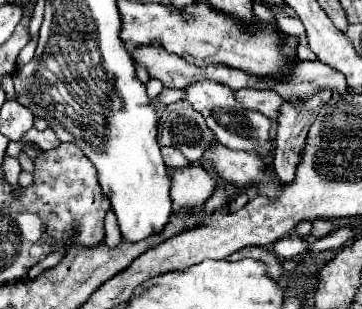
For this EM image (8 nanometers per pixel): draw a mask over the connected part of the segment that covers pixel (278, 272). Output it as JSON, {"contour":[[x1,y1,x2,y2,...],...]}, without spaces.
{"contour":[[241,249,239,253,233,253,229,259,231,261,239,261,239,259,245,259,245,257,253,257,253,259,259,259,263,261,267,267,269,267,269,273,273,279,279,279,283,275,283,267,281,267,281,261,269,251,269,249]]}

